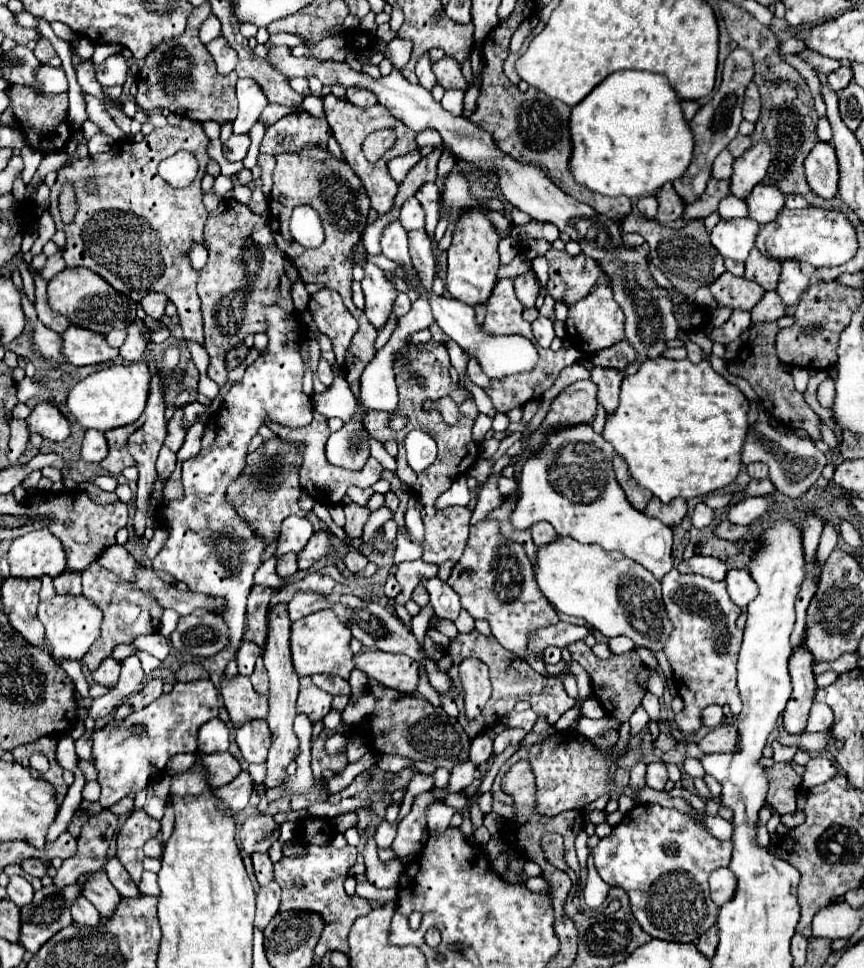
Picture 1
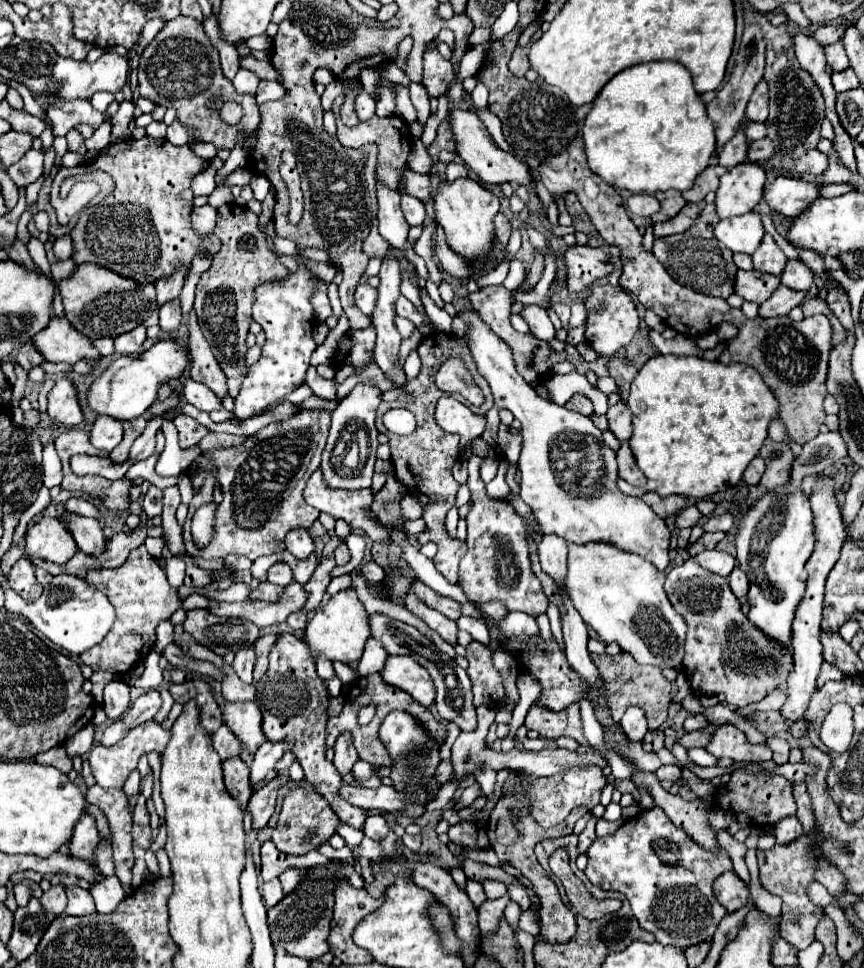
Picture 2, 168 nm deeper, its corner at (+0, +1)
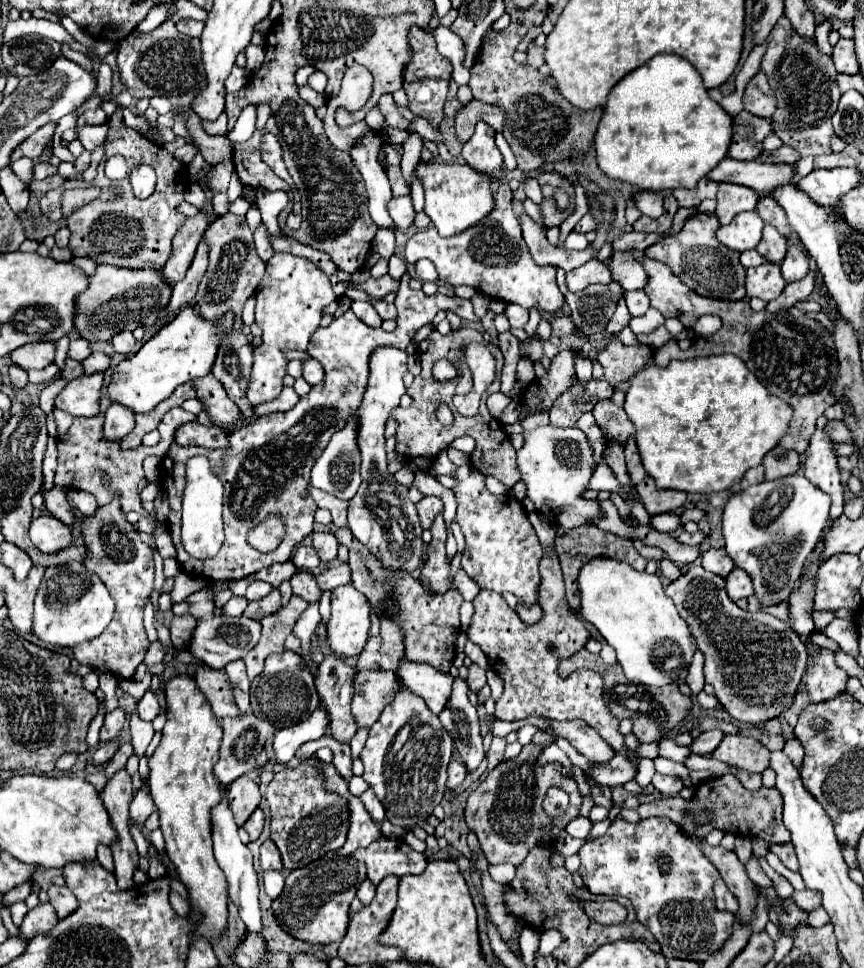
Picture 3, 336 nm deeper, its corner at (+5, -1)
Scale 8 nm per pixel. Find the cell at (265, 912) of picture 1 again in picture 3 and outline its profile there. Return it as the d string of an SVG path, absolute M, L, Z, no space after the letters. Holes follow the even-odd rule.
M276 870L264 872L264 890L272 900L280 896L282 888L284 888L284 874L282 872L276 872Z

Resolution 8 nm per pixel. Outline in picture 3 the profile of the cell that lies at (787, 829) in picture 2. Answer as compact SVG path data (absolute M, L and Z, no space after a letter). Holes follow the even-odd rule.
M788 842L788 844L772 844L770 850L780 856L780 860L784 862L786 868L798 870L798 858L796 858L796 852L792 848L792 842Z

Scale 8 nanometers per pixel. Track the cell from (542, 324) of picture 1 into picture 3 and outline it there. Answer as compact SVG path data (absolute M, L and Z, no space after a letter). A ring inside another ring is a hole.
M508 304L504 314L510 320L512 328L524 328L526 322L528 322L528 310L522 308L522 306L516 306L516 304Z

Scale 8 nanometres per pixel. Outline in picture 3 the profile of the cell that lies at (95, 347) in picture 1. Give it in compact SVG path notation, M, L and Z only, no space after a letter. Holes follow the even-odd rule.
M40 342L40 344L24 344L16 348L12 354L12 362L24 370L40 370L54 362L56 342Z

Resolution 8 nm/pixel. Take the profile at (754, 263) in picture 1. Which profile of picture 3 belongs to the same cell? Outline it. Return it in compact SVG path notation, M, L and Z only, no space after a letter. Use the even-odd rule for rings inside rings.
M766 224L762 240L756 246L760 256L766 256L766 262L770 262L770 264L780 264L786 256L786 248L788 248L786 238L774 226Z

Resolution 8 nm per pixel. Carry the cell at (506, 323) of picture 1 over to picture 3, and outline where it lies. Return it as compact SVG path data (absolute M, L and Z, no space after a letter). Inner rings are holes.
M410 274L402 276L400 290L396 294L396 308L398 308L398 326L393 332L385 332L381 327L371 328L364 324L360 318L356 318L354 312L346 310L340 318L336 318L328 328L318 328L310 340L308 354L316 358L324 366L324 380L318 386L312 386L312 390L300 398L300 402L288 410L288 412L274 412L268 416L260 416L254 424L240 430L240 450L208 450L208 448L178 448L172 444L170 452L162 460L162 476L172 480L162 480L162 488L170 500L170 514L168 514L168 526L172 532L172 540L178 552L178 562L184 572L204 576L210 582L216 580L240 580L246 578L270 564L286 562L292 558L294 548L314 530L314 512L316 504L306 492L306 486L310 482L310 470L324 452L330 436L340 430L346 424L346 418L350 412L354 412L360 402L362 394L368 386L368 356L378 346L394 346L404 350L408 346L408 340L426 324L430 324L438 310L452 310L460 318L478 322L490 336L492 344L500 346L498 332L494 328L494 312L488 310L484 318L478 318L472 310L470 300L462 300L458 296L426 296L424 292L414 292L408 286ZM202 454L210 460L212 472L222 480L224 484L224 532L226 540L218 552L216 558L208 560L196 560L188 556L188 552L182 548L180 536L176 536L176 522L180 522L180 496L184 494L184 480L186 480L186 462ZM268 516L280 516L286 526L286 534L280 542L280 546L268 554L262 554L260 550L252 548L248 544L248 532L260 524L260 520L266 520Z

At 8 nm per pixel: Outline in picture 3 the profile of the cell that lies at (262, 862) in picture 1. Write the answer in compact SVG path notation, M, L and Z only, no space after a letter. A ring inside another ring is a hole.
M266 840L260 848L260 870L284 872L284 866L280 864L280 852L276 852L276 844L272 840Z

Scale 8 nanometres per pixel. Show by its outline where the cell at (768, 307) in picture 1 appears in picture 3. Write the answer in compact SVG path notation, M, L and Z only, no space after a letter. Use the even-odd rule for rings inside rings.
M808 272L806 278L788 284L788 286L784 288L784 292L782 292L776 300L768 302L766 310L768 310L768 312L788 310L788 308L792 308L796 302L806 300L806 298L812 294L812 290L814 290L814 272Z

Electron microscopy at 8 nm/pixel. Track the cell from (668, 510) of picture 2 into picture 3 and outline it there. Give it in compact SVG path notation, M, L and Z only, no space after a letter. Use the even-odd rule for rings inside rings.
M646 476L640 484L636 484L636 492L642 498L650 516L664 514L664 512L674 512L676 508L680 508L686 502L686 492L658 490L650 476Z

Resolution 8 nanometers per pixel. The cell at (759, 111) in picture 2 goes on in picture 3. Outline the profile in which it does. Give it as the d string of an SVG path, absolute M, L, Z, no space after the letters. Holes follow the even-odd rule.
M758 72L744 92L744 110L750 114L756 114L760 118L770 118L776 110L776 98L772 96L772 90L766 82L764 72Z

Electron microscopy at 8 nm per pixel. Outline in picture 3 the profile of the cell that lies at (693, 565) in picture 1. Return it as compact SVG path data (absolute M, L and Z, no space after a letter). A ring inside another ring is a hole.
M710 548L702 554L702 568L726 578L734 570L734 564L724 548Z

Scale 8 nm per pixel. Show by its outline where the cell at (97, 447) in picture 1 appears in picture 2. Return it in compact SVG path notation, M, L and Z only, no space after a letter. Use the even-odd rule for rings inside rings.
M101 414L91 430L91 442L93 446L99 446L101 450L113 450L123 440L123 424L115 418L109 418Z

